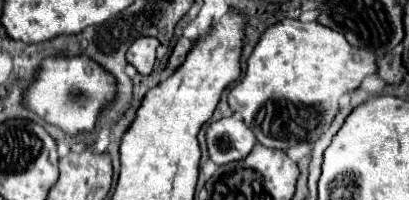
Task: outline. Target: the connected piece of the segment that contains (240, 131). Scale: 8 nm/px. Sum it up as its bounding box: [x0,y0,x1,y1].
[206,116,256,166]

